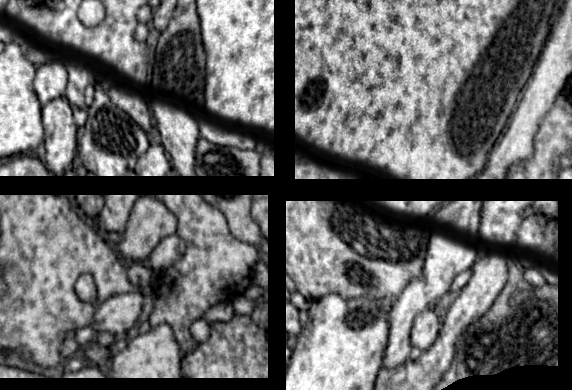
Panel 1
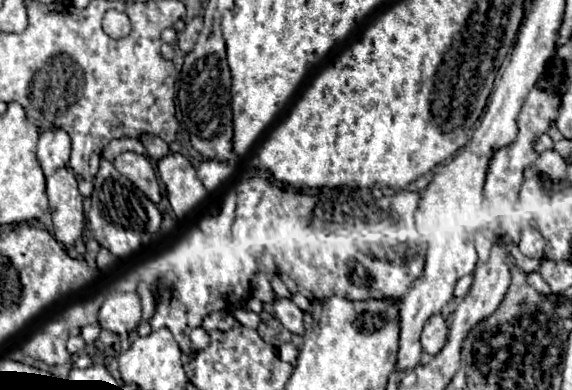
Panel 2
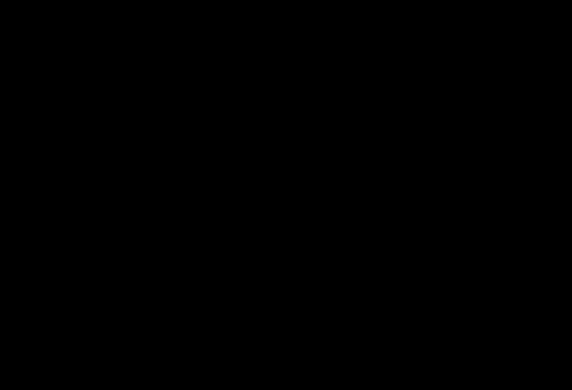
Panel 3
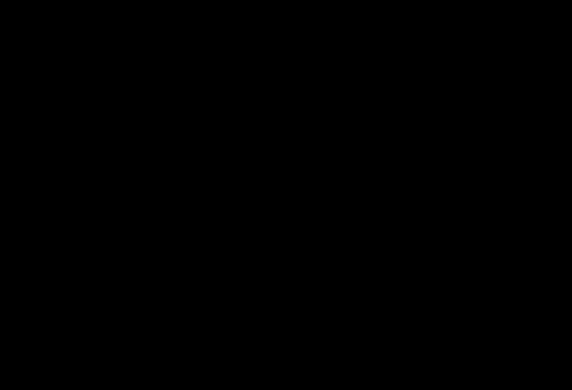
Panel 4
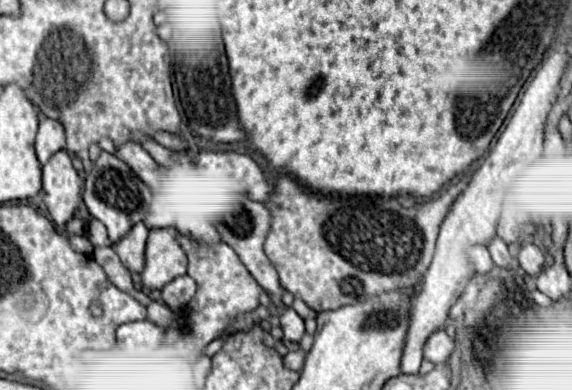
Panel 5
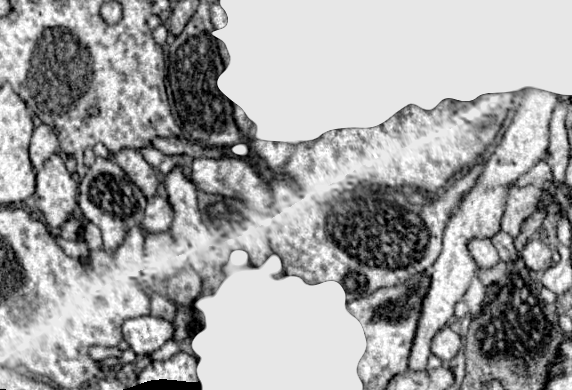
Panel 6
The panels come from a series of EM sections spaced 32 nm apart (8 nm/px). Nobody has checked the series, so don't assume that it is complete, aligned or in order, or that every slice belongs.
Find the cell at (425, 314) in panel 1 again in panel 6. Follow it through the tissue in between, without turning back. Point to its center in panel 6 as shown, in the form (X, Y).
(446, 344)

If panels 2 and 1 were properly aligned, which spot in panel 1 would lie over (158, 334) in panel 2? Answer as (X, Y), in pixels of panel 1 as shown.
(157, 331)

